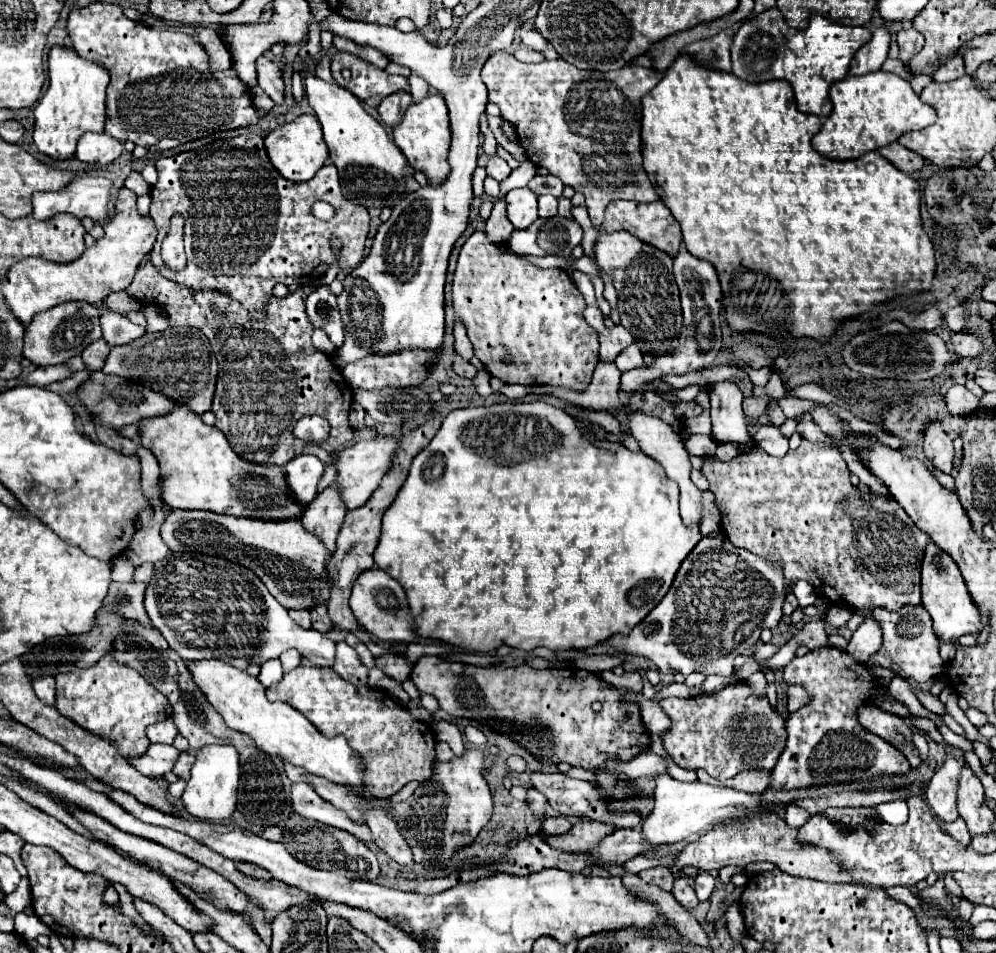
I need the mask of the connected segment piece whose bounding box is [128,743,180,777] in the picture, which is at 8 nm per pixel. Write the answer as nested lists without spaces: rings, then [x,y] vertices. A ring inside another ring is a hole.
[[[154,743],[154,745],[150,745],[150,751],[144,753],[144,757],[136,757],[136,759],[128,759],[128,761],[140,773],[162,777],[164,773],[172,771],[172,767],[174,767],[174,763],[176,763],[178,757],[180,757],[180,751],[174,745]]]

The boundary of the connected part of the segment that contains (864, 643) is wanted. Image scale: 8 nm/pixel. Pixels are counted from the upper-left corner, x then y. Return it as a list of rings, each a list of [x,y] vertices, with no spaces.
[[[866,617],[864,623],[860,623],[858,629],[854,631],[846,651],[858,663],[866,663],[866,657],[870,657],[870,653],[876,653],[880,649],[880,643],[882,643],[882,629],[878,621],[874,617]]]

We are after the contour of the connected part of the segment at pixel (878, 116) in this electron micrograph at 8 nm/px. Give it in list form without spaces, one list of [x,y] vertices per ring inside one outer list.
[[[882,69],[834,81],[830,99],[834,109],[826,117],[822,129],[812,137],[814,149],[828,159],[858,159],[866,151],[890,145],[906,131],[924,129],[936,121],[934,107],[924,103],[906,79]]]

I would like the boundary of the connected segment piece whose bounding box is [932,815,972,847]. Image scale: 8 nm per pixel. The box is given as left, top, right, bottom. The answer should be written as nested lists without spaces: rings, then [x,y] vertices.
[[[932,815],[932,817],[934,817],[934,821],[938,823],[938,827],[940,827],[944,833],[952,835],[956,841],[960,841],[960,843],[966,845],[966,847],[970,845],[970,839],[972,839],[972,837],[970,837],[970,833],[968,833],[968,829],[966,829],[966,823],[964,823],[960,817],[958,817],[956,821],[950,821],[950,823],[948,823],[948,821],[942,821],[938,815]]]

